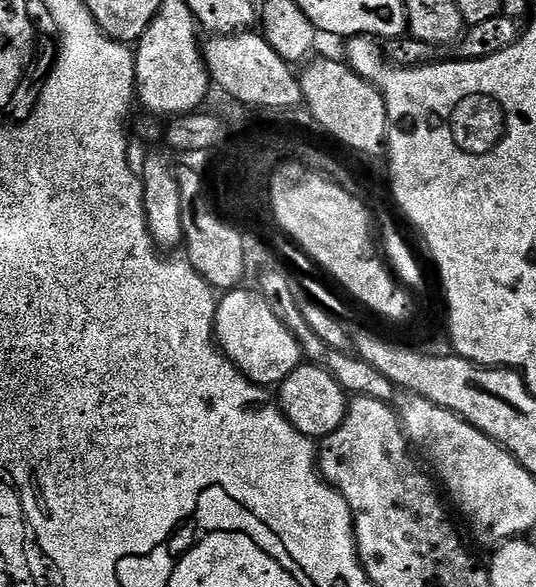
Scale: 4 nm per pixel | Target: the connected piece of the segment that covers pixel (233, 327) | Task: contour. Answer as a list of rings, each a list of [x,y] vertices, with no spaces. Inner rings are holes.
[[[246,287],[231,288],[219,299],[214,319],[214,339],[222,353],[253,384],[277,386],[303,363],[302,347],[296,338],[292,338],[292,330],[288,330],[288,326],[272,314],[272,306],[268,306],[261,291],[254,289],[253,292]]]

